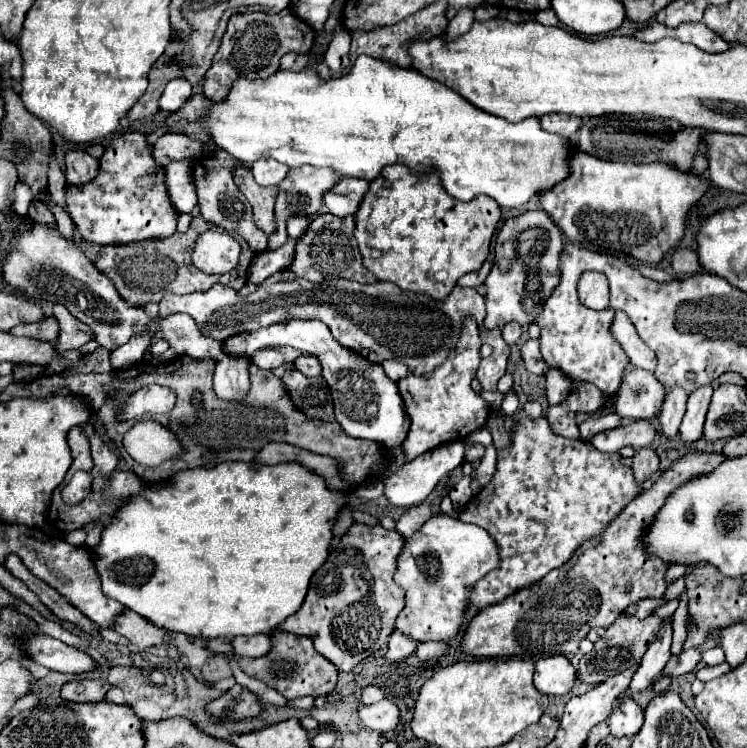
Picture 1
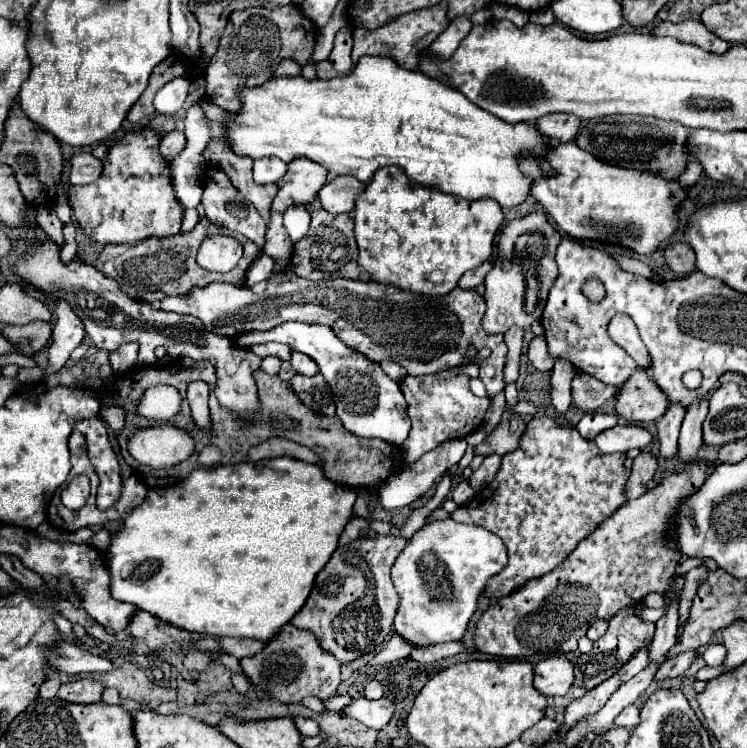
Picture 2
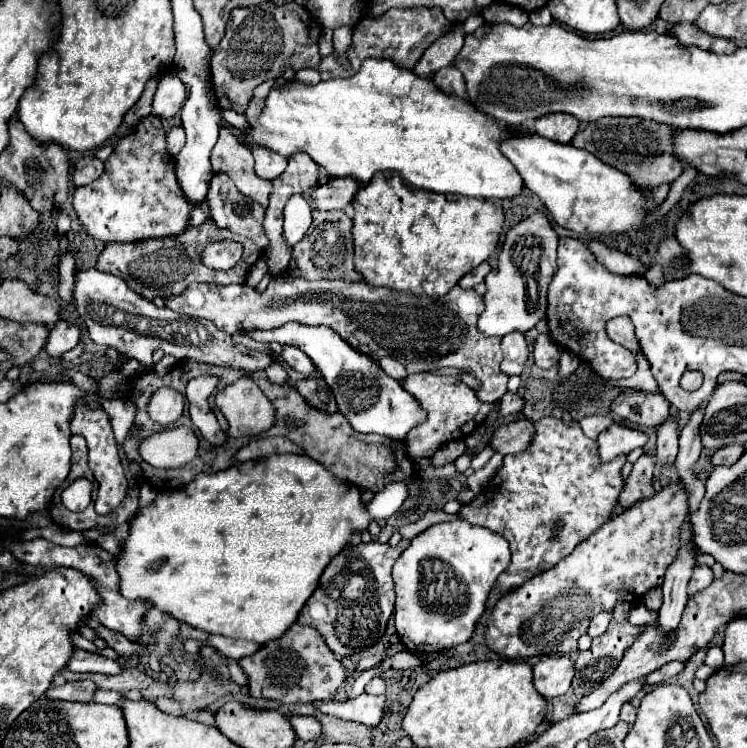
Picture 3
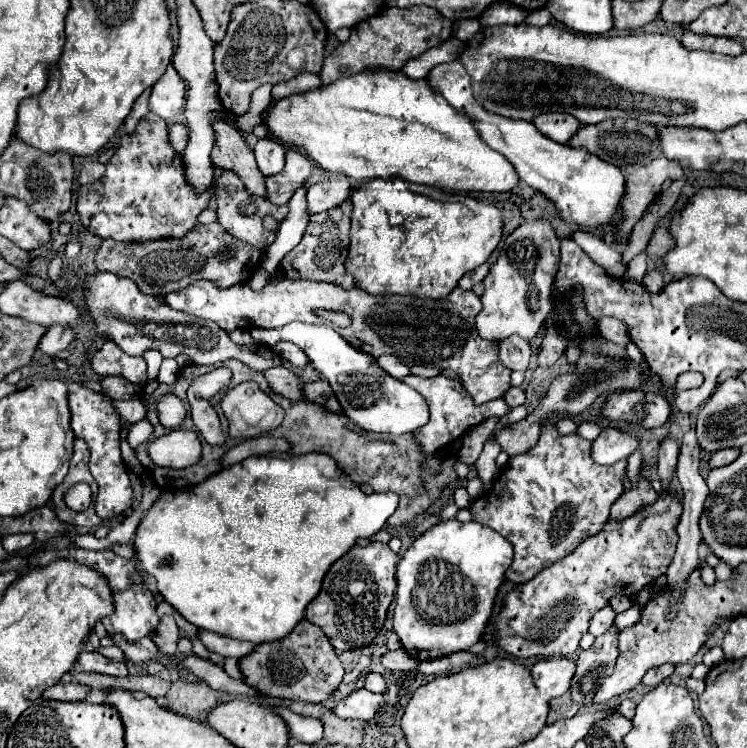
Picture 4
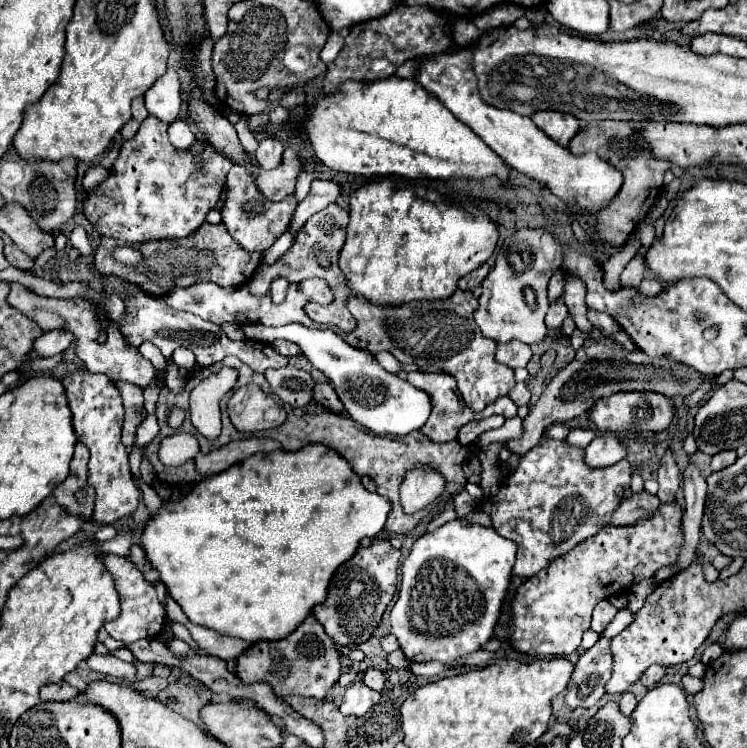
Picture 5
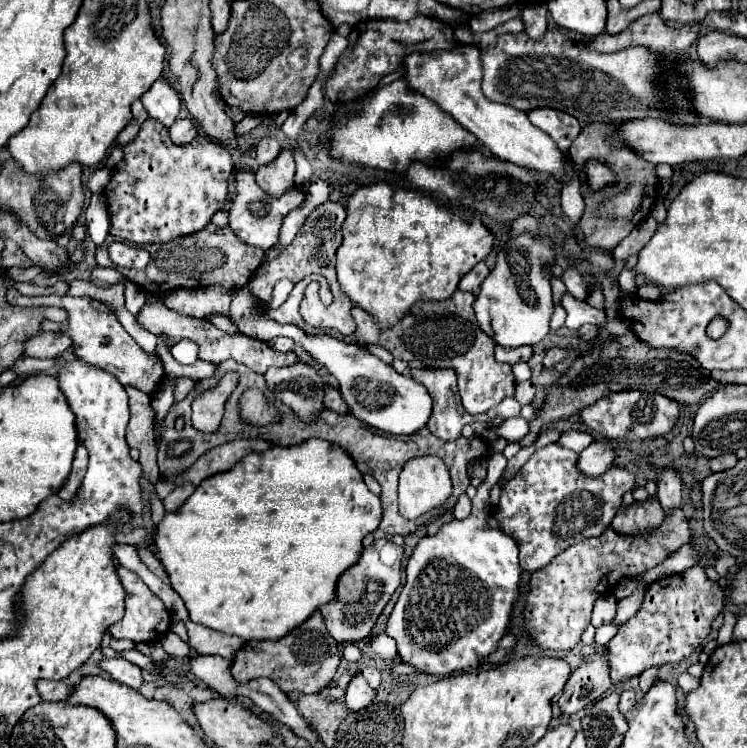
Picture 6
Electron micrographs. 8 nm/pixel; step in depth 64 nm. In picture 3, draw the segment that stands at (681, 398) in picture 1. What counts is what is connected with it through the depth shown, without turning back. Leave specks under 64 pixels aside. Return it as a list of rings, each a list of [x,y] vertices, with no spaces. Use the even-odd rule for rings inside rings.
[[[668,418],[662,426],[658,426],[658,460],[664,466],[672,466],[678,456],[678,430],[676,420]]]

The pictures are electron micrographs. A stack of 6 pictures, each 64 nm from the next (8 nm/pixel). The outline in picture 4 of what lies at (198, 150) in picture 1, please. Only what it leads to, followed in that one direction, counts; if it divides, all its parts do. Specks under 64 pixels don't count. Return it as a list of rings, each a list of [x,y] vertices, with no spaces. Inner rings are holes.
[[[184,124],[170,126],[170,144],[178,154],[184,152],[184,148],[188,146],[188,128]]]

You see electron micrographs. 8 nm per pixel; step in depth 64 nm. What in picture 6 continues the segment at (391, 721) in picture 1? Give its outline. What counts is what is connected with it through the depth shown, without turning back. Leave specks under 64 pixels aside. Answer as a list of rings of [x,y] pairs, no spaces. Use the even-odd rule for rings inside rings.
[[[356,672],[356,674],[352,674],[352,680],[346,690],[346,706],[350,710],[362,710],[364,706],[368,706],[368,702],[374,698],[374,694],[376,692],[368,686],[364,676],[360,672]]]

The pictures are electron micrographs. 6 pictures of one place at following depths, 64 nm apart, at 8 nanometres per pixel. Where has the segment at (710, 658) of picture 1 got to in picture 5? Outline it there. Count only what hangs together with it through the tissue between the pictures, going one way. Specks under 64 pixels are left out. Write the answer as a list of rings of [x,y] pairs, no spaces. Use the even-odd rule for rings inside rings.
[[[710,643],[704,650],[701,661],[706,665],[712,660],[716,660],[722,654],[724,649],[717,643]]]

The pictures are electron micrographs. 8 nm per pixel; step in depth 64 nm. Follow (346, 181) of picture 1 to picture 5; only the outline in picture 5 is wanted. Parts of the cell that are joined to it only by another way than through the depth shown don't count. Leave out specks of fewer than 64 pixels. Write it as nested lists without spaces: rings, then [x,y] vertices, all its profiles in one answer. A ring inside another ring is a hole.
[[[314,180],[312,188],[310,188],[310,194],[298,204],[298,208],[296,208],[296,212],[294,212],[294,216],[288,224],[288,230],[292,234],[296,234],[312,214],[316,214],[316,212],[324,210],[328,204],[332,204],[338,198],[338,194],[340,194],[340,190],[338,190],[336,182]]]

